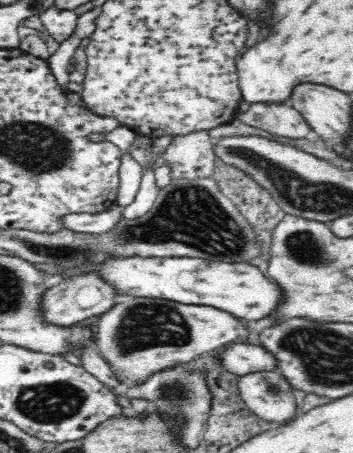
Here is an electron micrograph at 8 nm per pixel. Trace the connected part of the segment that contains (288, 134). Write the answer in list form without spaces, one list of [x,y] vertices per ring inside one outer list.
[[[254,102],[248,110],[248,114],[240,116],[242,124],[260,128],[274,138],[288,138],[288,140],[300,140],[310,136],[306,120],[290,108],[290,104],[282,102]]]

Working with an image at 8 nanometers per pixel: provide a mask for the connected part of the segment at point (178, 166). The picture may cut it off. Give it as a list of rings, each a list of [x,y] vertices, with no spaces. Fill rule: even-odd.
[[[198,130],[188,136],[176,136],[164,150],[164,164],[170,168],[172,178],[210,178],[216,160],[216,140],[208,132]]]

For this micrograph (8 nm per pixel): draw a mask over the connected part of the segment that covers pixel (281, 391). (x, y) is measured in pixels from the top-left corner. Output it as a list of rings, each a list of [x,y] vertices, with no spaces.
[[[278,370],[248,372],[244,376],[238,376],[236,386],[244,404],[262,422],[280,426],[294,420],[298,414],[292,386]]]

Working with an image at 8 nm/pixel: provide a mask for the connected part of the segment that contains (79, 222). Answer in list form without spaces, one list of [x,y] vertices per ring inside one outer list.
[[[114,206],[102,214],[66,214],[60,220],[60,226],[64,230],[80,232],[80,234],[96,234],[96,232],[108,232],[110,228],[116,226],[116,222],[124,216],[122,206]]]

